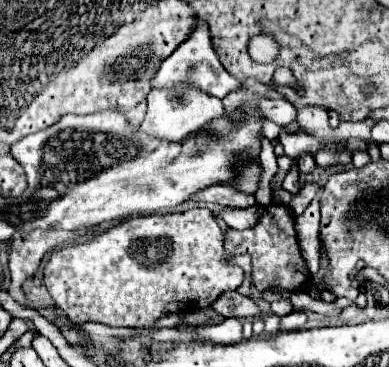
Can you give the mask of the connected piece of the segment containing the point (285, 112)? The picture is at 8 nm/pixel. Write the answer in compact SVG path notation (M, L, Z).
M262 99L260 101L260 109L264 111L266 119L270 119L276 125L282 125L282 127L292 123L292 121L296 121L296 115L298 115L296 107L290 105L288 101L284 101L284 99L274 99L274 101Z

